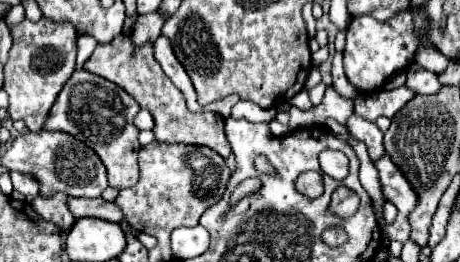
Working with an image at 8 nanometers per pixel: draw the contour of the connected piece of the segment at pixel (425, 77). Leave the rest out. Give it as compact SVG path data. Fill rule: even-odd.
M412 64L410 68L410 78L408 78L408 86L414 88L418 94L436 94L440 90L440 84L436 82L436 74L424 70L418 64Z

